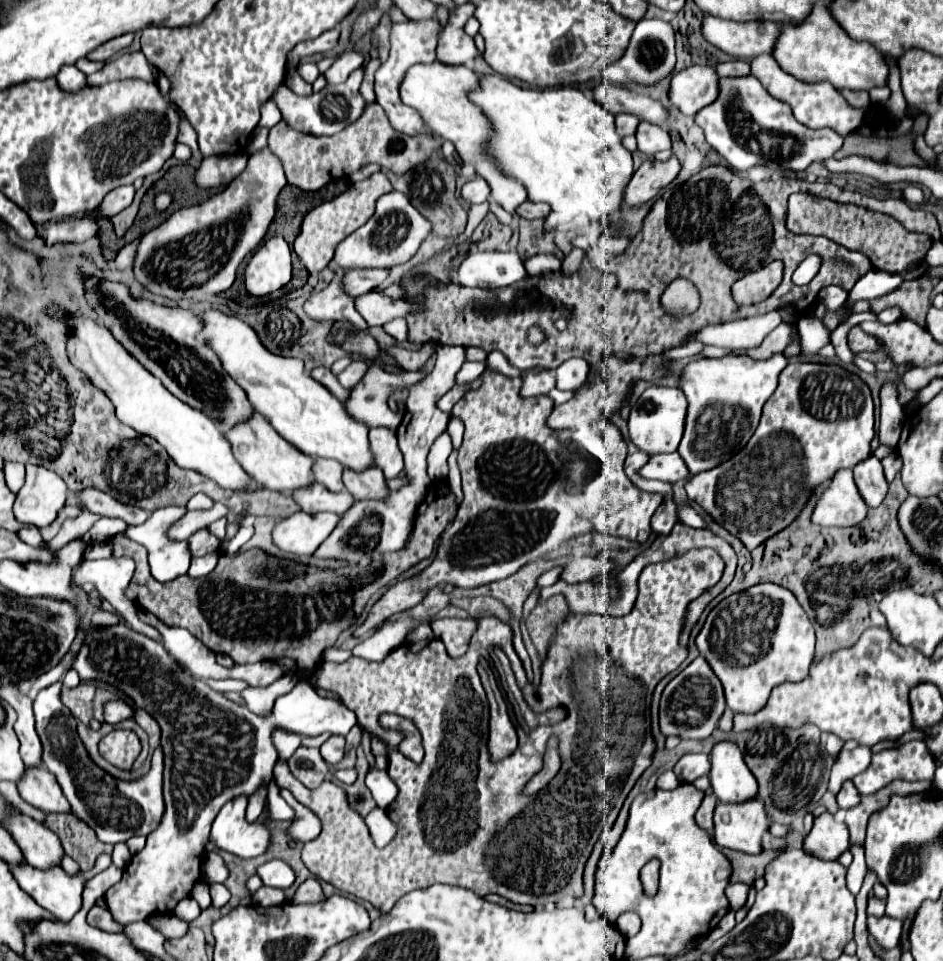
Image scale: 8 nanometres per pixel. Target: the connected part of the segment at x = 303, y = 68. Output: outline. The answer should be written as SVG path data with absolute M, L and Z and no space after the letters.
M311 61L301 63L301 65L297 67L297 71L299 71L299 75L301 75L301 77L303 77L307 83L313 83L313 81L319 77L319 71L317 71L315 63L311 63Z

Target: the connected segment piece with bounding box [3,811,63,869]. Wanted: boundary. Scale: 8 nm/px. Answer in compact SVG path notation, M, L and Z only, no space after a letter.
M19 811L19 817L11 817L7 825L3 825L15 843L19 845L23 859L37 869L49 869L51 865L59 865L63 857L63 847L59 837L47 829L43 823L23 815Z

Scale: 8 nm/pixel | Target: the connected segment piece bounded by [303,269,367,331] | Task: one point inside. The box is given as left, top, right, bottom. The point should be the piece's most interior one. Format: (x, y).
(331, 304)

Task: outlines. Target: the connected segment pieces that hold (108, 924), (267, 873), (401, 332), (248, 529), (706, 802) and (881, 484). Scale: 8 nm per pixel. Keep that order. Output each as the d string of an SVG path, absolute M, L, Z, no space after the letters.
M93 905L93 907L89 909L89 913L87 913L87 923L89 923L91 927L97 927L97 929L107 931L107 933L121 933L121 929L123 929L123 925L119 925L119 923L111 917L111 913L109 913L107 909L101 909L101 907L97 907L97 905Z
M269 861L259 867L257 871L263 879L264 885L277 887L277 889L289 889L295 883L295 871L291 865L283 861Z
M395 319L395 321L389 321L387 325L383 325L385 333L389 333L391 337L395 337L397 341L405 341L407 339L407 323L405 319Z
M245 523L231 541L221 543L221 549L223 549L225 553L237 553L237 551L251 539L251 535L253 535L253 525L251 525L251 523Z
M705 795L699 805L699 811L695 813L697 825L701 825L701 829L705 829L709 835L713 835L713 809L715 809L715 797Z
M871 455L869 459L853 467L853 475L859 495L863 495L863 501L867 501L869 507L879 507L883 497L887 495L887 481L883 477L881 461Z

